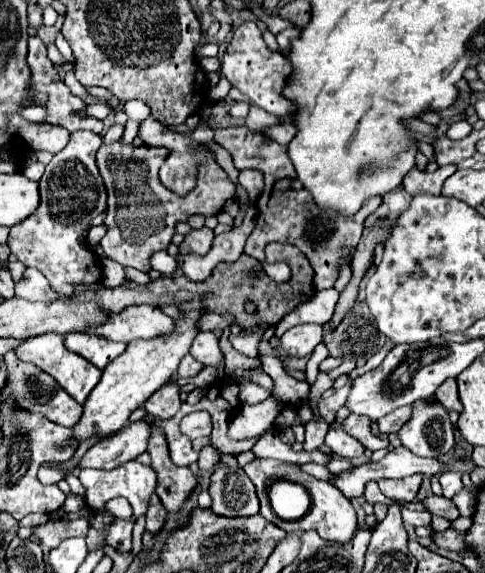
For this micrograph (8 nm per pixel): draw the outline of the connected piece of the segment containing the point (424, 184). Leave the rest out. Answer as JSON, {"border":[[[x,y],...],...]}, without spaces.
{"border":[[[454,165],[438,167],[434,173],[426,173],[426,171],[412,169],[412,171],[404,177],[402,187],[404,187],[410,195],[416,195],[416,193],[440,195],[440,189],[442,189],[444,179],[446,179],[446,177],[450,177],[454,171],[456,171],[456,167],[454,167]]]}

